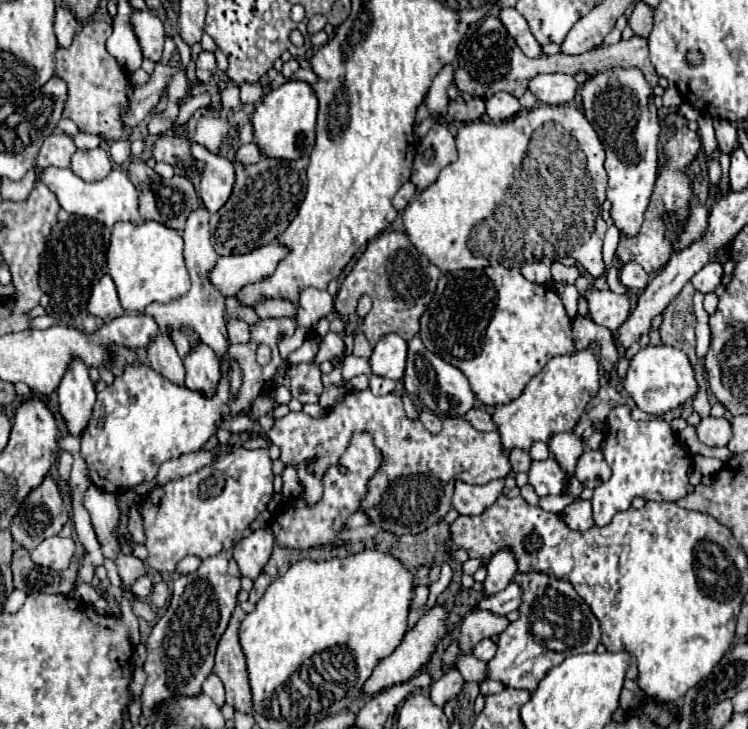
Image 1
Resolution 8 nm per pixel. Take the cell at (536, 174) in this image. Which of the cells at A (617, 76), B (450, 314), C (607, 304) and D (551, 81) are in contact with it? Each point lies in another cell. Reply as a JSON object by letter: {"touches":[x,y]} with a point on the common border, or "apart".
{"A":{"touches":[603,148]},"B":{"touches":[482,268]},"C":{"touches":[588,275]},"D":{"touches":[554,104]}}

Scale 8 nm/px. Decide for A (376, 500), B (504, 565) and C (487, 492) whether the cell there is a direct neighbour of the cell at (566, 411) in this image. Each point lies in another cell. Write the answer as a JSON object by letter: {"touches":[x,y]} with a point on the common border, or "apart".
{"A":{"touches":[501,443]},"B":"apart","C":"apart"}

